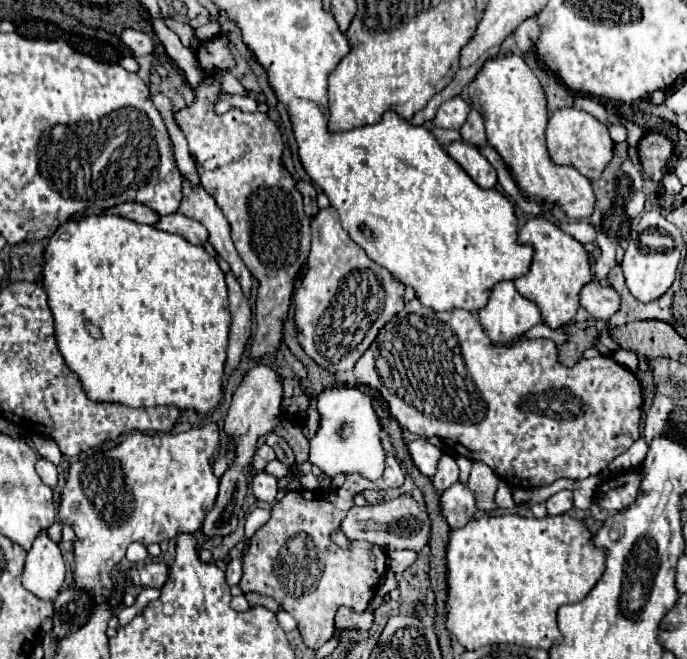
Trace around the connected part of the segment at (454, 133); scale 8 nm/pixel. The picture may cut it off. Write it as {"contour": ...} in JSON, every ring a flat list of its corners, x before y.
{"contour":[[428,126,430,132,434,132,436,140,446,146,448,142,454,142,454,140,460,140,460,132,458,130,446,130,446,128,438,128,438,126]]}

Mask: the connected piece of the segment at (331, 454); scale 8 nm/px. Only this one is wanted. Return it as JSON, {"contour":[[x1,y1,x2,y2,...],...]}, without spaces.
{"contour":[[340,386,320,392,316,406,320,412,320,428,310,440,310,462,328,476,358,472,368,480,378,480,384,472,384,450,378,436,380,424,370,398,358,388]]}

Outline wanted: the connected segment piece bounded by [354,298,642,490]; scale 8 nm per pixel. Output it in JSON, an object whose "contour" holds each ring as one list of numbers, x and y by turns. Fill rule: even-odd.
{"contour":[[416,298,412,302,408,302,402,312,398,312,378,334,378,338,372,342,372,346,362,354,362,358,356,362,354,366,354,376,358,380,358,384,370,386,374,390,380,392,380,396,386,400,390,414,398,420,398,424,402,428,408,428,412,434,416,436,426,436,426,438,442,438,444,444,458,452,458,456,466,456,468,460,480,460,486,462,500,478,504,478,506,484,510,484,512,488,538,488,538,486,548,486,558,478,570,478,570,480,582,480,588,476,596,476,600,474,616,456,620,456,622,452,626,452,632,442,640,436,640,416,642,416,642,390,640,390,640,382,636,380,636,376,620,366,618,362,614,362,610,356,596,356,596,358,588,358,588,360,578,360,578,364,574,364,572,368,566,368,558,362,558,348,552,340,546,338,538,338,538,340,520,340,514,342,512,346,508,344,494,344,482,330,478,318,474,314,470,314,468,310,452,310,452,312,434,312,426,306,422,306],[378,348,380,352,384,352,384,356,388,358,390,366,394,368,392,376,378,376]]}

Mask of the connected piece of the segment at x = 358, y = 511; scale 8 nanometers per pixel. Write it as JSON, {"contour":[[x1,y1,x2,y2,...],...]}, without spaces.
{"contour":[[398,496,390,502,382,504,368,504,368,506,352,506,342,524,340,530,350,540,366,540,370,544,378,544,386,552,392,550,422,550,424,544,428,544,430,538,430,518,426,510,420,510,412,496]]}

